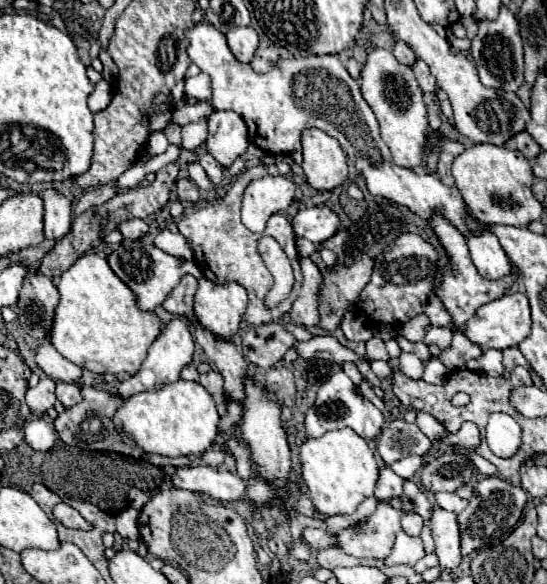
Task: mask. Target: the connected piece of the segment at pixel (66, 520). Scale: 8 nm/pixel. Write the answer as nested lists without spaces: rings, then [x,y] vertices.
[[[58,503],[58,505],[54,507],[54,517],[56,517],[60,523],[64,523],[66,527],[72,527],[72,529],[84,529],[84,531],[90,531],[90,529],[92,529],[92,525],[90,525],[76,509],[72,509],[72,507],[66,505],[66,503]]]

